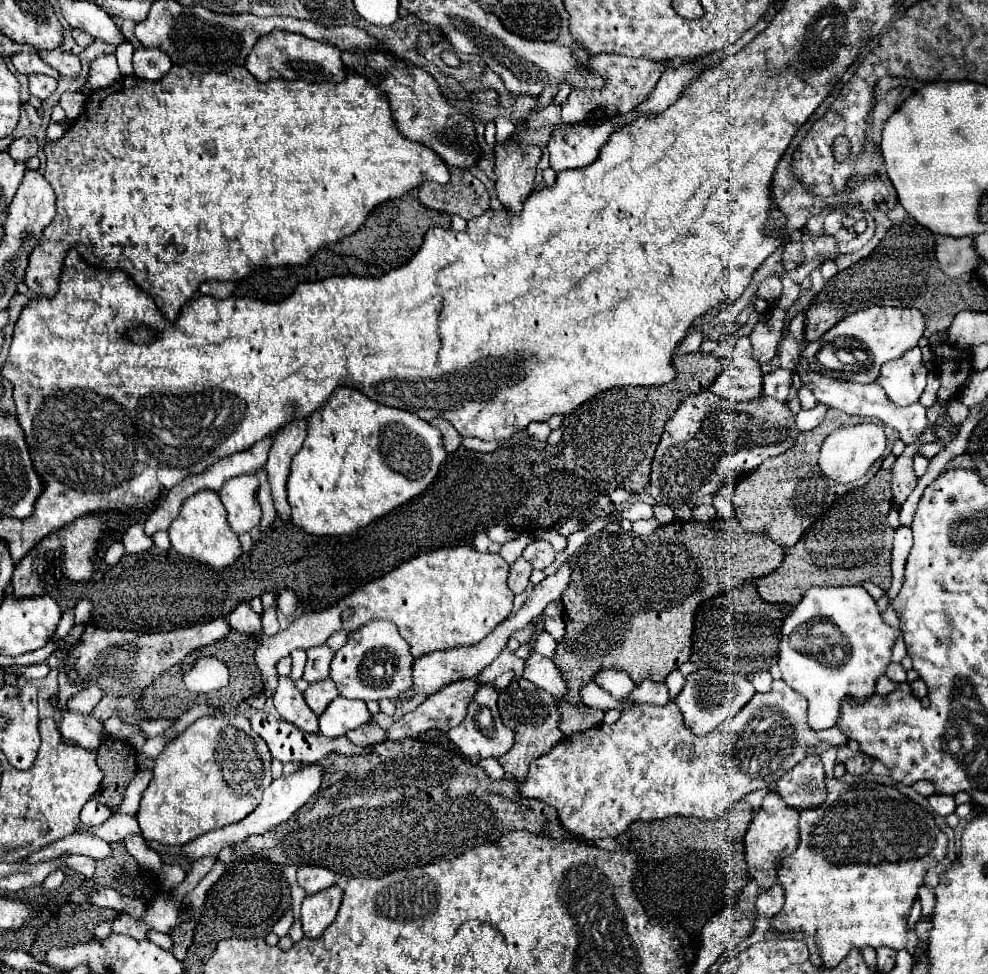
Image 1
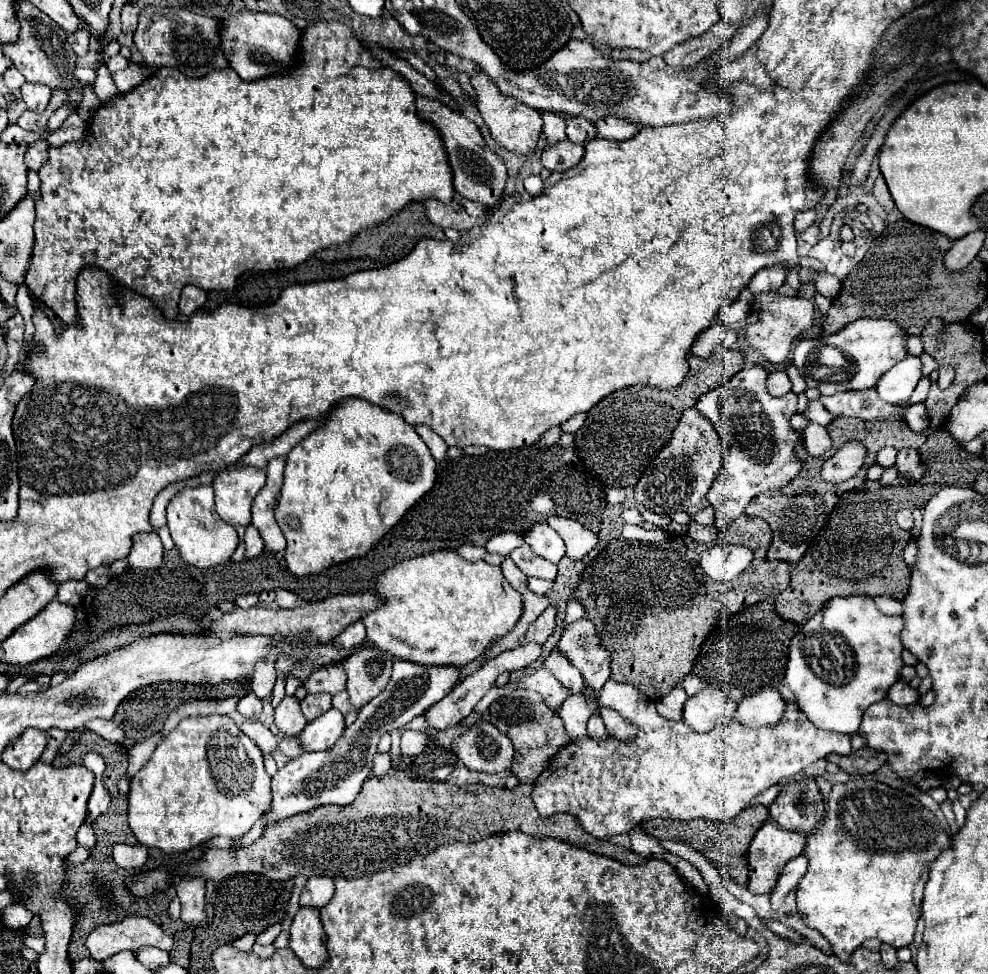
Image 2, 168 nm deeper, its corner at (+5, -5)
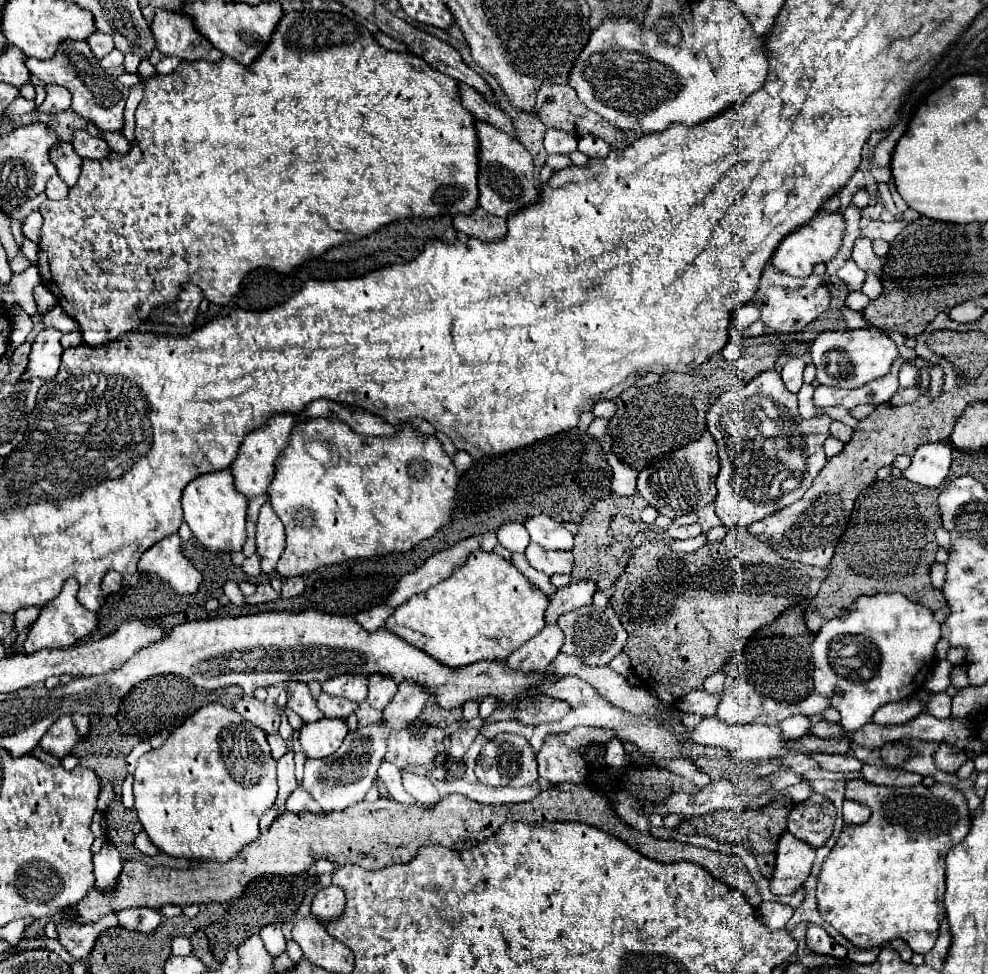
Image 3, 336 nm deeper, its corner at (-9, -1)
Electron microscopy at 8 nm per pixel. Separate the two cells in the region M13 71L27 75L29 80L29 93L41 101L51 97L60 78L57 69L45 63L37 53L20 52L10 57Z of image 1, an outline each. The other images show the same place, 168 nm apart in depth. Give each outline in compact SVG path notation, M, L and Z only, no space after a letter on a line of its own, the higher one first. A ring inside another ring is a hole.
M20 52L10 57L11 63L13 63L13 71L16 71L22 75L32 75L32 73L40 73L53 77L53 79L59 79L60 74L57 69L45 63L37 53L33 52Z
M32 73L28 76L28 80L29 93L41 101L51 97L58 83L53 77L40 73Z

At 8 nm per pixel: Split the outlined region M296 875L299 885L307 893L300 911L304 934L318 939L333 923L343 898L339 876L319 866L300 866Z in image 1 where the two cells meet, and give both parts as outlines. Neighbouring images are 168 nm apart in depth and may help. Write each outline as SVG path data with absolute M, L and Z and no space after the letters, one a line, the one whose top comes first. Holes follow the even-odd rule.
M300 866L297 868L296 875L299 885L305 890L307 896L340 885L339 876L325 867Z
M342 885L329 887L314 895L305 896L301 906L301 925L305 936L318 939L333 923L341 899Z

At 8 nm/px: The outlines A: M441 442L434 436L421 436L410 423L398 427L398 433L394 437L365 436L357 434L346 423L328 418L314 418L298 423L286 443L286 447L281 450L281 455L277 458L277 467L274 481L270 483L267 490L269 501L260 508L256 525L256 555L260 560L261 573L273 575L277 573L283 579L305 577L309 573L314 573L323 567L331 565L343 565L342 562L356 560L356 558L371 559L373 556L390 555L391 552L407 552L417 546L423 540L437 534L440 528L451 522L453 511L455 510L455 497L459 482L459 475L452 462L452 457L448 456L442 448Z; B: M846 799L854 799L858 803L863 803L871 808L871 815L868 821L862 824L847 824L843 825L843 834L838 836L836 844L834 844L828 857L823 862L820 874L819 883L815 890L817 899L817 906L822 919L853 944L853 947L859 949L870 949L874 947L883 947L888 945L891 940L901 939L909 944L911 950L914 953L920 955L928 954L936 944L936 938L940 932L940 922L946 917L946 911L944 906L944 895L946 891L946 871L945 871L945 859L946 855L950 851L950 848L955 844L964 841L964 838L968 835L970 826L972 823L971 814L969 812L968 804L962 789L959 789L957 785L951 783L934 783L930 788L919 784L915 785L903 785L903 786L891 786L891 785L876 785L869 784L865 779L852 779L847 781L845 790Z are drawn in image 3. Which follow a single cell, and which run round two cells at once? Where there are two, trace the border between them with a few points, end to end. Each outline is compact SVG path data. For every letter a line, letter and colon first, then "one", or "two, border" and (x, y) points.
A: two, border (269, 501), (270, 506), (283, 526), (285, 535), (285, 545), (275, 563), (275, 572)
B: one

